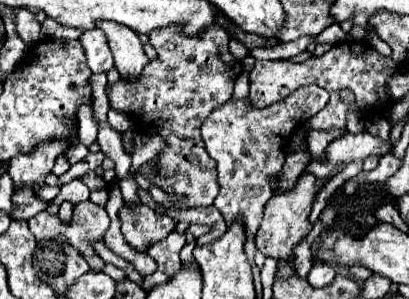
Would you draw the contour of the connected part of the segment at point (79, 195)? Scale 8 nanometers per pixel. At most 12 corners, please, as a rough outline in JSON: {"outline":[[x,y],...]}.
{"outline":[[81,179],[61,187],[52,203],[61,205],[71,201],[73,205],[89,199],[87,185]]}

